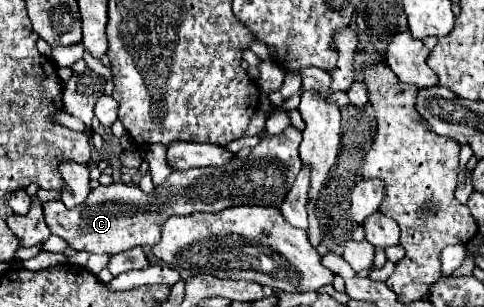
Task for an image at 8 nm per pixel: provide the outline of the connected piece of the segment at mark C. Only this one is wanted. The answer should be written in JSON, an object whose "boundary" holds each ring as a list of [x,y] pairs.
{"boundary":[[[295,127],[285,129],[281,135],[265,137],[257,147],[251,149],[249,157],[245,161],[237,163],[237,157],[233,157],[225,167],[203,167],[203,169],[187,169],[183,173],[171,173],[161,185],[155,187],[153,193],[143,193],[137,185],[125,185],[125,183],[113,183],[109,187],[97,187],[89,193],[87,205],[79,205],[73,209],[67,209],[61,201],[47,201],[43,203],[43,215],[45,223],[51,229],[53,235],[67,241],[67,245],[75,251],[85,253],[99,253],[99,255],[115,255],[127,249],[133,249],[137,245],[155,245],[161,237],[161,225],[173,217],[173,215],[191,215],[199,211],[223,211],[227,207],[235,205],[271,205],[279,207],[285,201],[287,189],[291,189],[299,169],[299,141],[301,133]]]}

